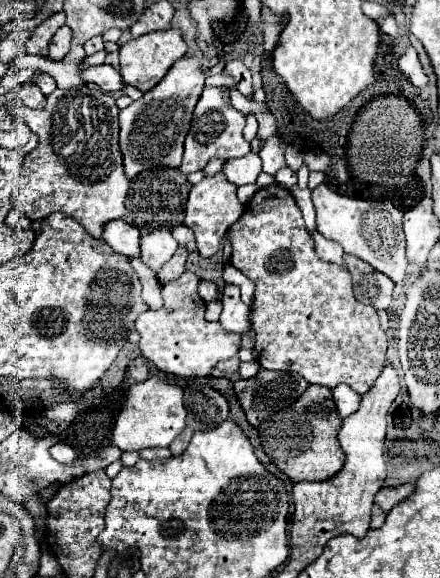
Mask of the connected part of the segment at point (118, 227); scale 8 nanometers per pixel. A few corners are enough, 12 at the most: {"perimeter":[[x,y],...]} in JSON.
{"perimeter":[[110,221],[102,239],[124,257],[140,257],[140,233]]}

